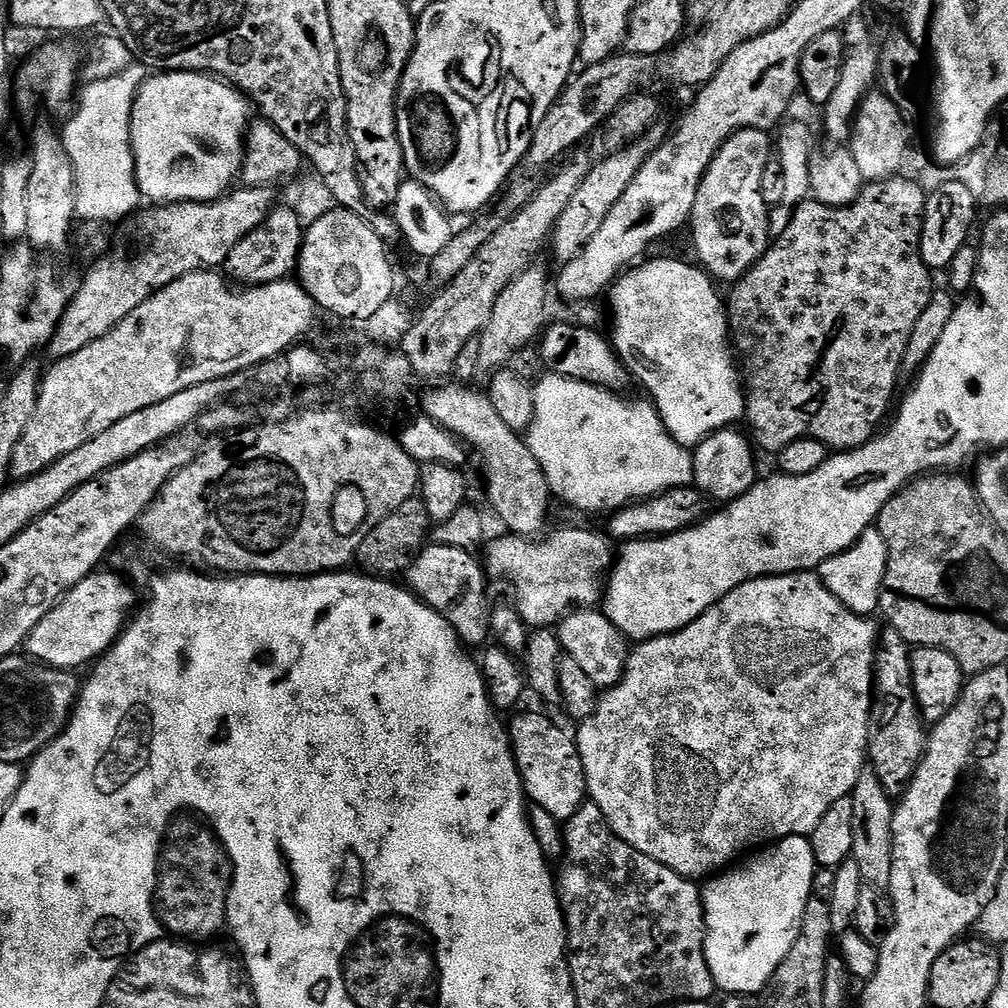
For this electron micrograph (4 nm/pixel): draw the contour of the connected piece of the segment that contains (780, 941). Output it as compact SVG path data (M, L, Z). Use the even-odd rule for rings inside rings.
M787 836L785 840L777 840L763 850L749 855L743 862L713 875L703 885L706 933L704 957L721 993L724 991L724 994L737 996L756 996L763 993L764 987L768 985L770 978L774 978L778 966L782 966L786 954L790 954L798 938L806 906L813 899L812 879L816 869L811 839L807 836Z

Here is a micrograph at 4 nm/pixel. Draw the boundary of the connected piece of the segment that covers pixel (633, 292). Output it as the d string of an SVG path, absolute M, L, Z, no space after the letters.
M652 260L649 264L643 264L625 271L610 289L610 343L635 383L637 380L649 392L647 395L651 403L656 405L656 413L662 418L668 433L685 448L692 450L707 436L739 425L739 420L741 423L746 416L746 392L742 387L742 372L730 343L728 310L722 296L716 293L717 285L713 277L703 267L695 263L687 264L684 260Z

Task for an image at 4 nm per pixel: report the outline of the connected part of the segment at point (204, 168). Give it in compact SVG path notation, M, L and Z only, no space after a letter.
M206 72L149 75L136 96L130 130L141 197L163 206L208 204L227 196L244 167L244 146L253 120L249 97Z

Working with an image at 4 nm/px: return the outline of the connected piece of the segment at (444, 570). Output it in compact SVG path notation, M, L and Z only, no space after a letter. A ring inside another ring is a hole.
M429 543L420 551L416 561L408 567L406 579L408 591L413 592L423 604L442 614L442 618L450 622L450 626L460 635L465 645L489 643L490 580L483 563L473 553L457 550L455 546Z

